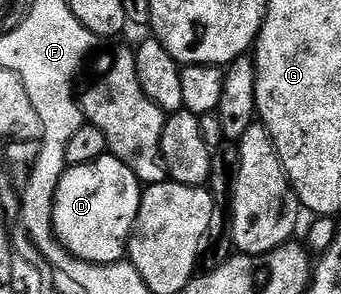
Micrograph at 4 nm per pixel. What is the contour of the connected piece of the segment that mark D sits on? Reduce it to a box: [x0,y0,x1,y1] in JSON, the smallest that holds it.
[51,155,144,265]

